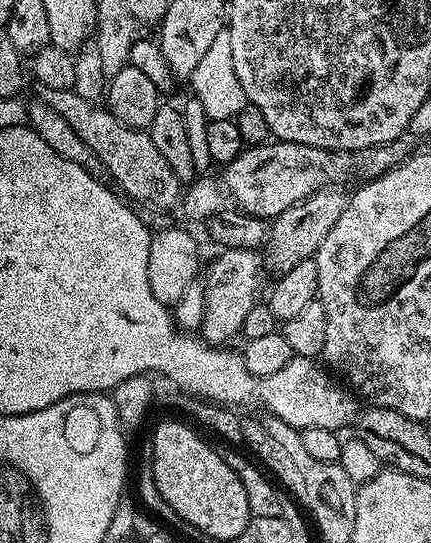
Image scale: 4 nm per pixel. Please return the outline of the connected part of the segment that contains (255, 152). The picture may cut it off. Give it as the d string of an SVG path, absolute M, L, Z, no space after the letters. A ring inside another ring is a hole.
M277 140L267 141L265 144L260 146L251 146L243 149L241 154L238 154L230 162L225 163L224 170L226 170L226 186L224 182L224 190L227 195L230 194L234 197L233 205L237 209L241 210L244 214L251 214L257 218L264 218L267 220L273 220L277 218L280 212L284 212L288 208L292 208L297 202L303 202L308 196L312 196L318 190L325 190L333 187L335 184L346 184L350 177L355 174L358 180L369 180L372 178L378 178L381 174L387 174L392 168L396 168L401 162L406 161L408 157L408 149L406 150L405 141L399 140L397 142L386 142L383 146L369 146L363 150L348 151L348 150L321 150L320 148L312 148L311 146L305 146L304 144L292 144L291 142L279 142Z

